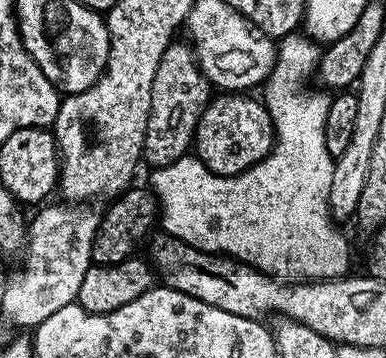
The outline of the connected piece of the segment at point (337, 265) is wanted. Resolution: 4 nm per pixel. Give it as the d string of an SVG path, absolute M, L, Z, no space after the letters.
M291 35L281 38L280 44L276 49L276 60L274 70L264 82L266 97L264 104L266 110L270 112L270 118L274 124L274 146L270 154L260 163L253 165L251 169L245 169L243 173L238 173L235 177L215 177L206 171L206 166L193 156L181 157L176 163L172 163L163 169L154 169L151 172L149 188L155 197L158 198L160 206L160 225L166 228L165 232L171 237L180 239L189 245L195 245L198 249L206 249L209 253L224 253L236 258L238 261L245 261L247 265L261 269L262 272L273 275L279 279L301 279L303 281L325 281L327 279L337 279L347 272L350 265L350 245L346 242L346 237L341 233L339 226L333 217L330 216L330 200L328 191L332 187L332 171L334 170L335 158L330 156L328 147L324 147L324 119L328 119L328 107L332 97L329 92L309 93L306 90L306 80L312 77L316 66L320 60L320 49L317 44L303 39L301 36Z

